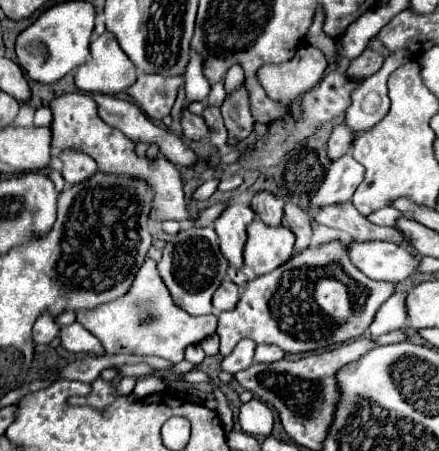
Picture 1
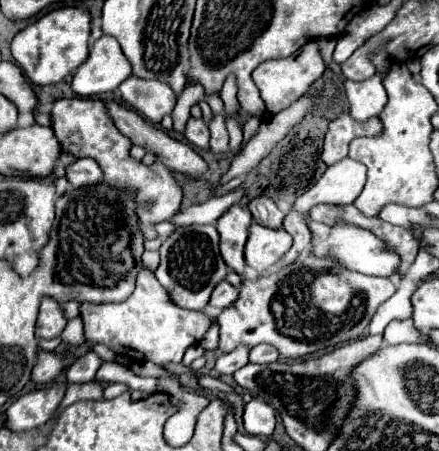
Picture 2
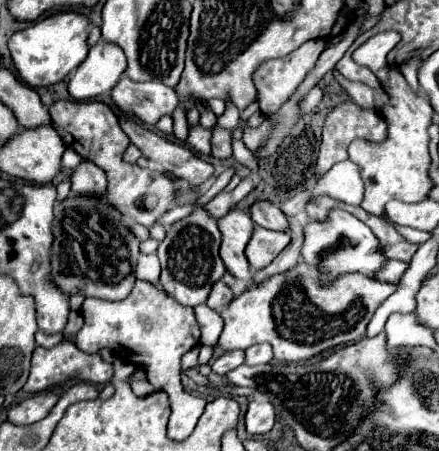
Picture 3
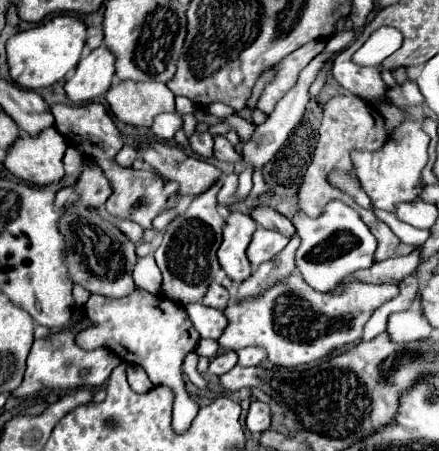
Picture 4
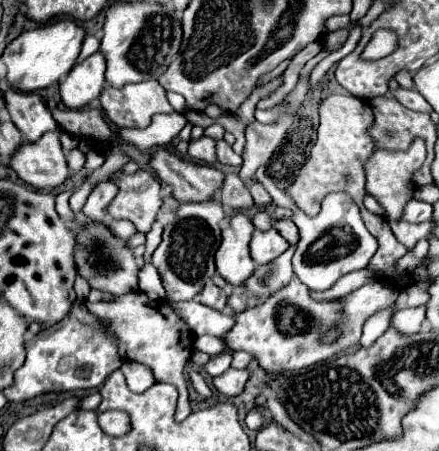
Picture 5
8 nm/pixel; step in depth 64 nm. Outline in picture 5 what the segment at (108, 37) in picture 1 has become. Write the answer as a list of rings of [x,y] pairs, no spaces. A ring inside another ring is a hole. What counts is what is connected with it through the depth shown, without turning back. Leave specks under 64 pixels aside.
[[[94,52],[86,60],[78,62],[66,80],[60,84],[62,102],[68,108],[82,108],[100,96],[106,84],[106,56]]]

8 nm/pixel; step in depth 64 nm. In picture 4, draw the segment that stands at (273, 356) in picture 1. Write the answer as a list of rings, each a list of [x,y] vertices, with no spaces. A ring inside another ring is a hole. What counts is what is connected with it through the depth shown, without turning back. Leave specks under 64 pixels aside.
[[[250,346],[250,348],[242,348],[238,352],[238,364],[240,366],[258,366],[264,360],[266,360],[266,350],[264,348]]]

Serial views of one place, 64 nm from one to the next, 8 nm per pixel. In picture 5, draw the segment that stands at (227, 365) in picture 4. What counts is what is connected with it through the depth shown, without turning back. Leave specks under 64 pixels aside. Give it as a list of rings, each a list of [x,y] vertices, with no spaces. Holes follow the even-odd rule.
[[[224,350],[222,354],[210,358],[210,362],[206,364],[206,372],[208,372],[212,378],[214,378],[214,376],[220,376],[220,374],[224,374],[224,372],[230,368],[230,364],[232,364],[232,352],[230,352],[230,350]]]

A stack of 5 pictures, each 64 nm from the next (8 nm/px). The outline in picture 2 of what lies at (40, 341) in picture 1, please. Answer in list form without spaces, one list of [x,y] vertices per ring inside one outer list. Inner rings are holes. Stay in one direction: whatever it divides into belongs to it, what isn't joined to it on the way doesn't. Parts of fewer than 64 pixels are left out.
[[[44,298],[36,322],[36,338],[52,340],[62,334],[64,326],[66,326],[66,318],[62,314],[60,304],[56,304],[56,300],[52,298]]]

